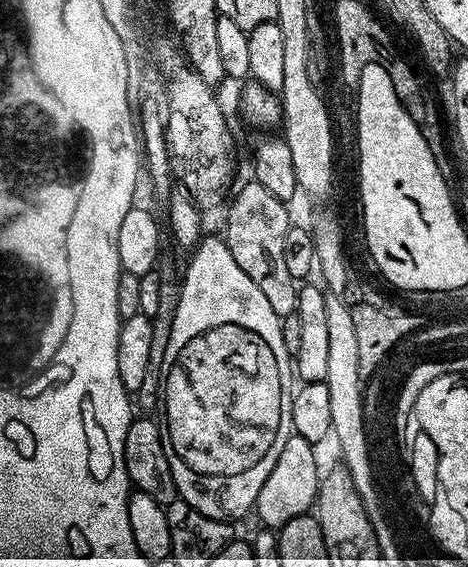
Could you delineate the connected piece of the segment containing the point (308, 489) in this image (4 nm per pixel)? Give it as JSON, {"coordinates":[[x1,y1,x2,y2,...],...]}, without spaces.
{"coordinates":[[296,435,287,439,279,459,275,459,275,467,271,467,271,475,267,475,267,483,263,483,263,491,259,491,255,514,262,521,262,526,270,530,280,530,291,519,304,517,314,508,319,488,319,472,317,473,317,457,313,454,314,442]]}

